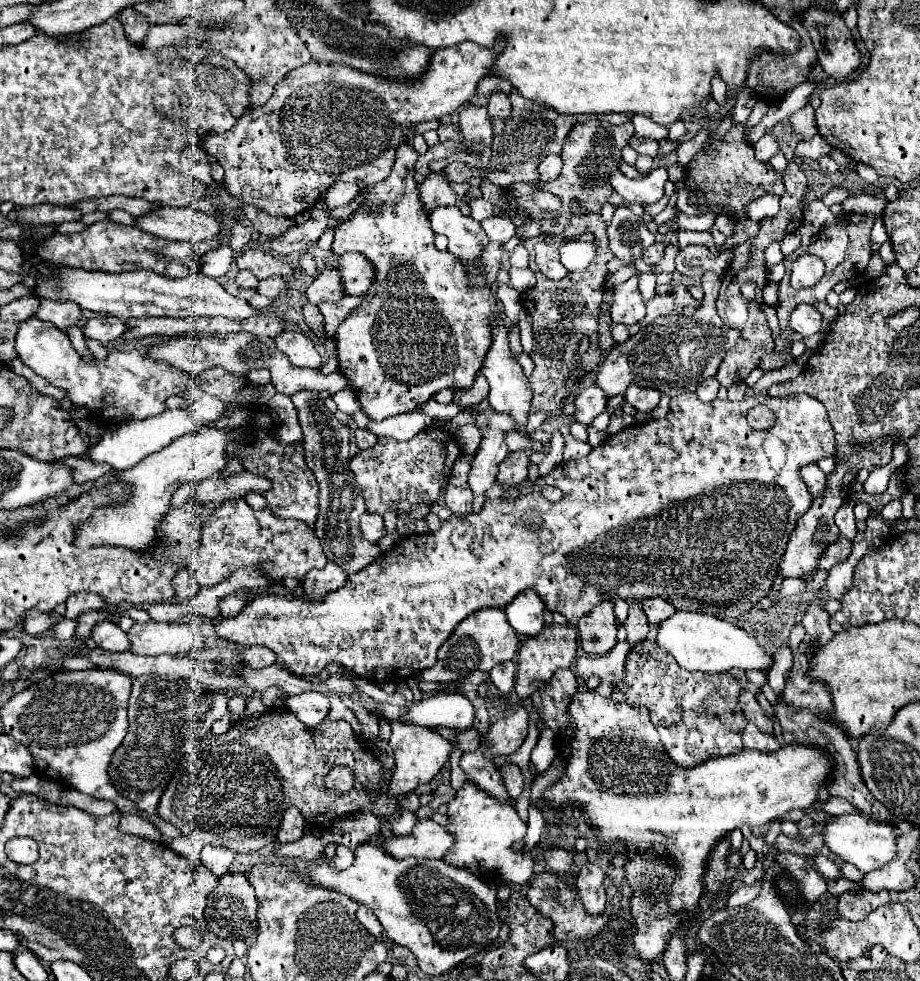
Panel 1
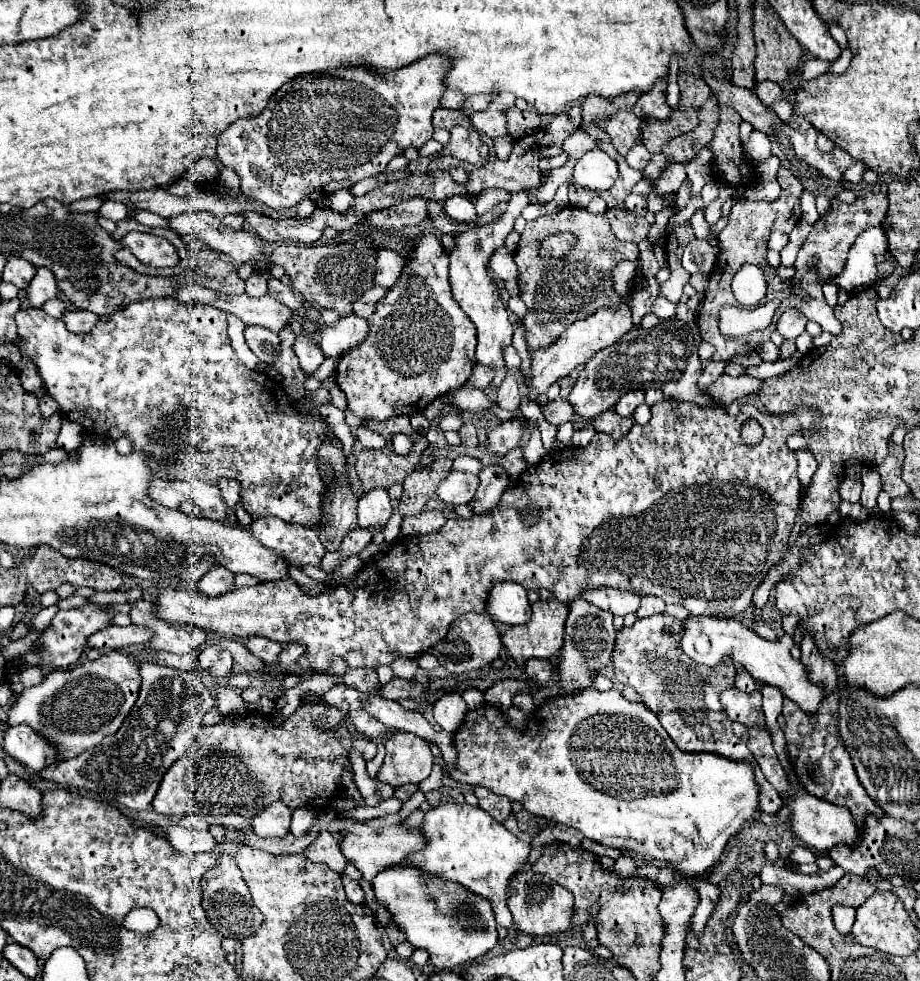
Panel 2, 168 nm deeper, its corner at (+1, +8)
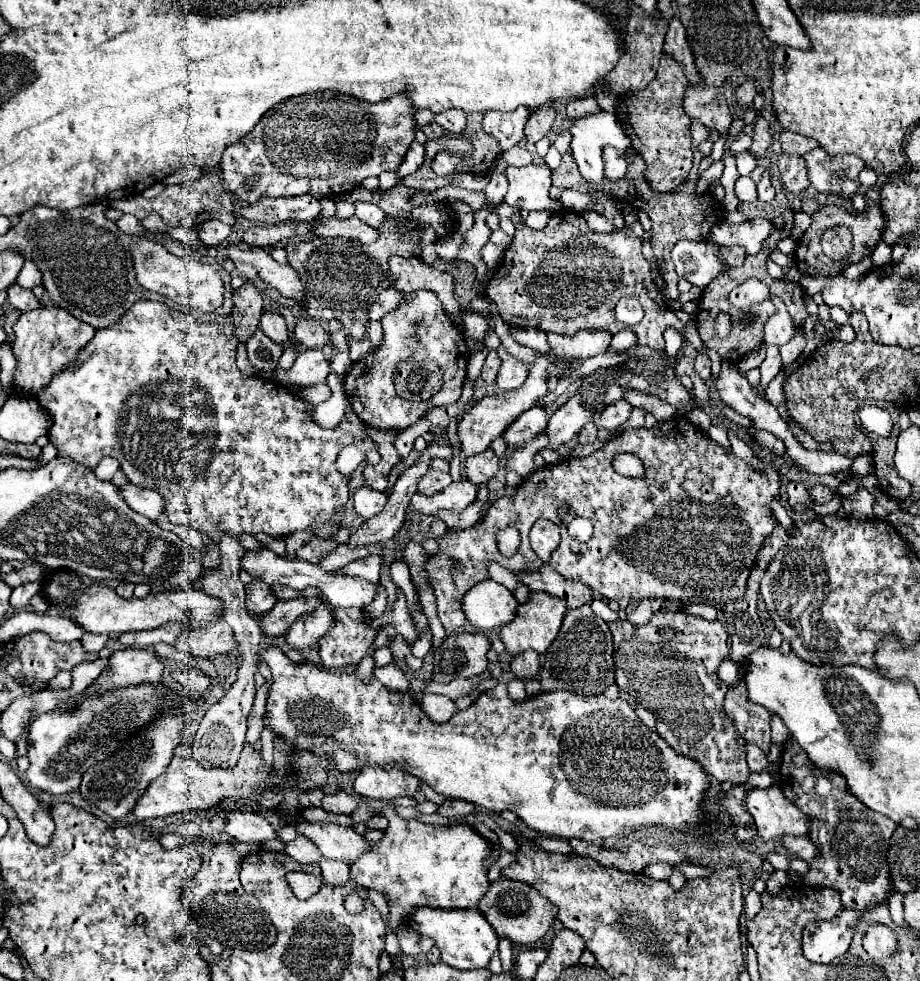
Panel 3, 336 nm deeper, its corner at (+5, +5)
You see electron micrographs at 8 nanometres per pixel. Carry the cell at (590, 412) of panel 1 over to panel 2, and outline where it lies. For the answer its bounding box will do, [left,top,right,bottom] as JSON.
[543,397,575,425]

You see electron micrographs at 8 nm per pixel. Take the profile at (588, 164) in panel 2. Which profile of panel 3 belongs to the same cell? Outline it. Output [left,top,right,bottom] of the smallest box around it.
[569,112,631,182]

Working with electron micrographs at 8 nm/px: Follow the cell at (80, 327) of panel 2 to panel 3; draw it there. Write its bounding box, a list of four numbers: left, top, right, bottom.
[11,306,95,398]

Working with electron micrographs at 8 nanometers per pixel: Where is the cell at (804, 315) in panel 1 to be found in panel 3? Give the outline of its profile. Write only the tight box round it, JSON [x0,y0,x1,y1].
[765,310,795,346]

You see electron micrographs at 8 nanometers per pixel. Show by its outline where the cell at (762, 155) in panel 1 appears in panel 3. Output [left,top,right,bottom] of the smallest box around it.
[737,150,757,176]

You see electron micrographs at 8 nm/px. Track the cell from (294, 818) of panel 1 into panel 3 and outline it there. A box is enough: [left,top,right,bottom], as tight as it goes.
[223,810,275,842]

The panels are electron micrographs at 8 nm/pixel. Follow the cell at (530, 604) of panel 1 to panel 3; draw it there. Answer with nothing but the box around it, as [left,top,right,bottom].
[461,578,517,632]

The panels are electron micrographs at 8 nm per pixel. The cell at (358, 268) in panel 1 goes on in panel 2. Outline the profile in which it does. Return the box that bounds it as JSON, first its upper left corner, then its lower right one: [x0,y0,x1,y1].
[373,249,405,287]

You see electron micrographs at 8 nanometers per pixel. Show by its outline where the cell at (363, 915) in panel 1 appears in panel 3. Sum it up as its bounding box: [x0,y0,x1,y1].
[321,858,349,882]

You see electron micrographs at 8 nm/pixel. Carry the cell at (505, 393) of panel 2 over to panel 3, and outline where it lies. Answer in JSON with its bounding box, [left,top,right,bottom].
[497,346,531,390]

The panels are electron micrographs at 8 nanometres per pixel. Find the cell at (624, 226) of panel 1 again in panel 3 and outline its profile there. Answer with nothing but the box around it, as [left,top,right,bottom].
[603,148,627,182]

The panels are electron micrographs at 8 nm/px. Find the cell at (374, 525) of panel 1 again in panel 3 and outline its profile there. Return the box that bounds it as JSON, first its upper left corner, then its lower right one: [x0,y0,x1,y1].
[353,488,387,518]

